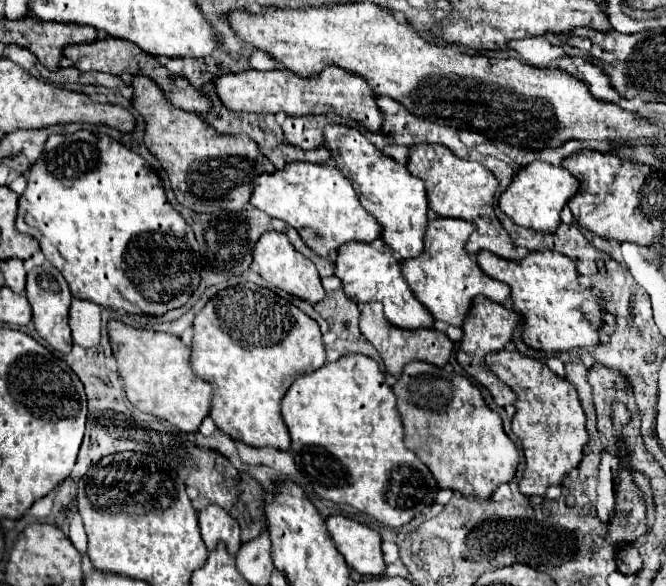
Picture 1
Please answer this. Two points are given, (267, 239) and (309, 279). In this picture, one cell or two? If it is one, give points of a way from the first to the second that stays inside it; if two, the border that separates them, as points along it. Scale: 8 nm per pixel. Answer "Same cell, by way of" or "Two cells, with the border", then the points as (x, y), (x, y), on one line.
Same cell, by way of (280, 259), (288, 264), (300, 283)

